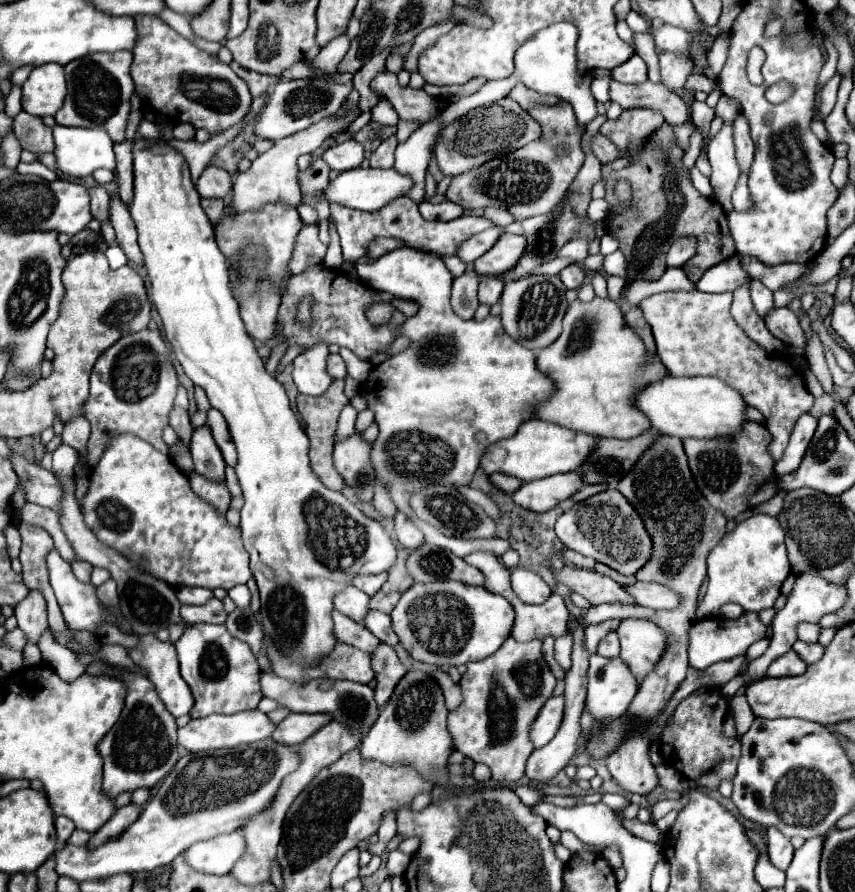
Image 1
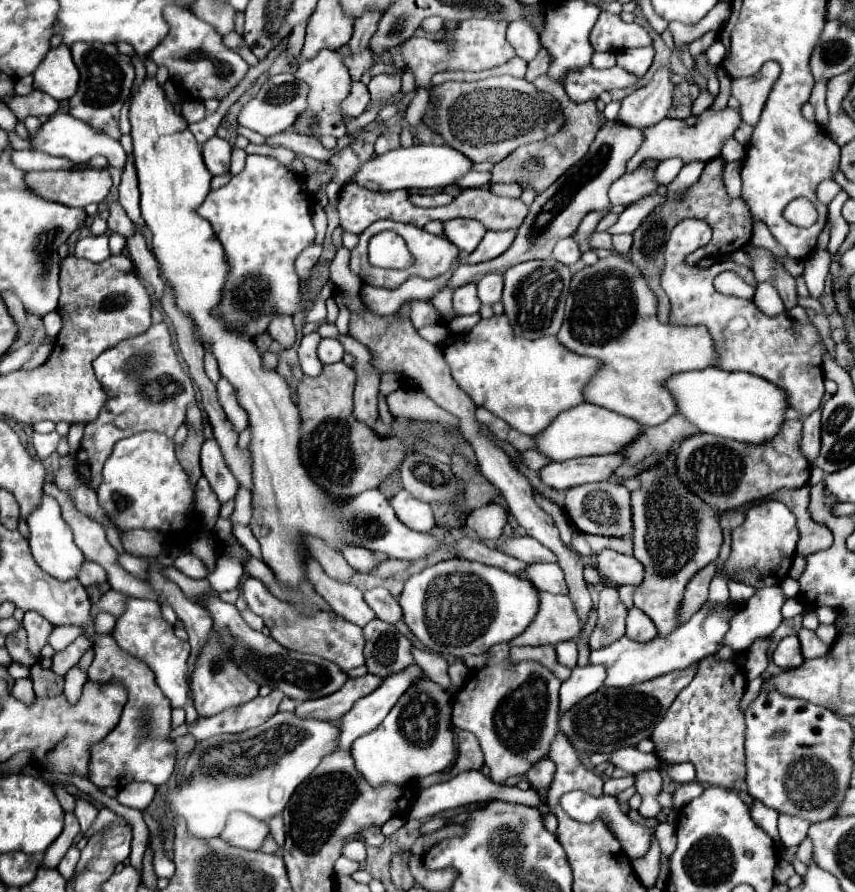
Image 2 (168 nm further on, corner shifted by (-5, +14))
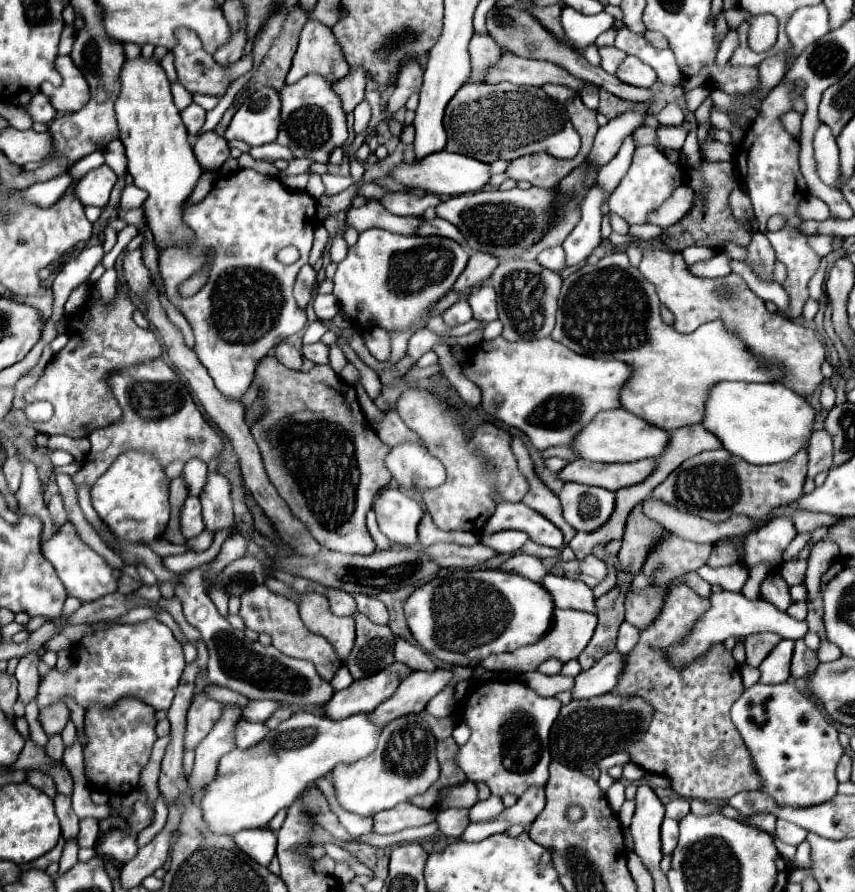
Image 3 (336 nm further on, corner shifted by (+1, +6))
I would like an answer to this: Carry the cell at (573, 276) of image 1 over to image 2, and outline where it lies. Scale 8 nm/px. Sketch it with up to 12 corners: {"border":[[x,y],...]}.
{"border":[[571,238],[557,242],[553,256],[561,264],[575,264],[581,258]]}

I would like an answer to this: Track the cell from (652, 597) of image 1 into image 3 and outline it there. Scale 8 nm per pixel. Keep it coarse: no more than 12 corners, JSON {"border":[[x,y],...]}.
{"border":[[595,556],[579,560],[581,574],[605,580],[607,566]]}

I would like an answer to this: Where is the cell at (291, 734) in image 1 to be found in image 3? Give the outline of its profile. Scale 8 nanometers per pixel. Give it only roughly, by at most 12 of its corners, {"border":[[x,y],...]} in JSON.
{"border":[[393,662],[333,694],[325,716],[375,710],[413,670]]}

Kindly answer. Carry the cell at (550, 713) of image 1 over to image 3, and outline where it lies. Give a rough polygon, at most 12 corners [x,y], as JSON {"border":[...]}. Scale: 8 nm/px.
{"border":[[609,652],[575,678],[573,698],[593,698],[621,678],[625,656]]}

